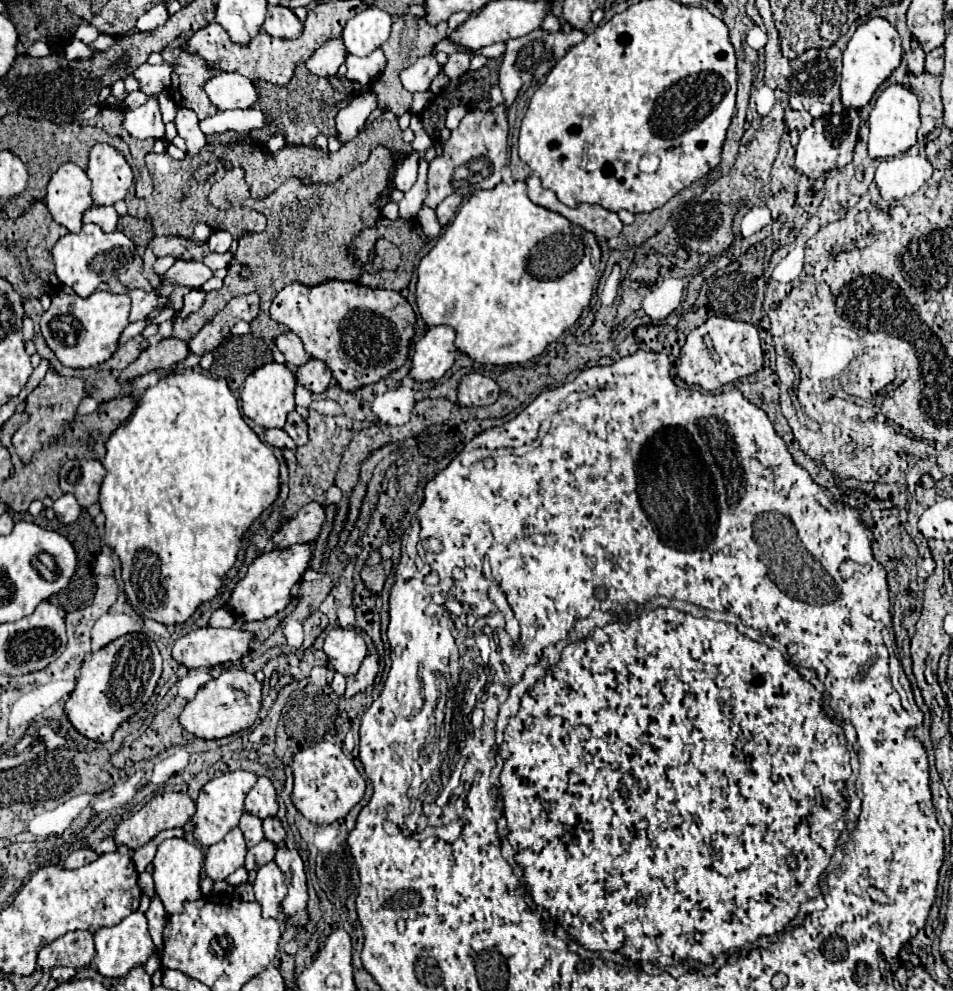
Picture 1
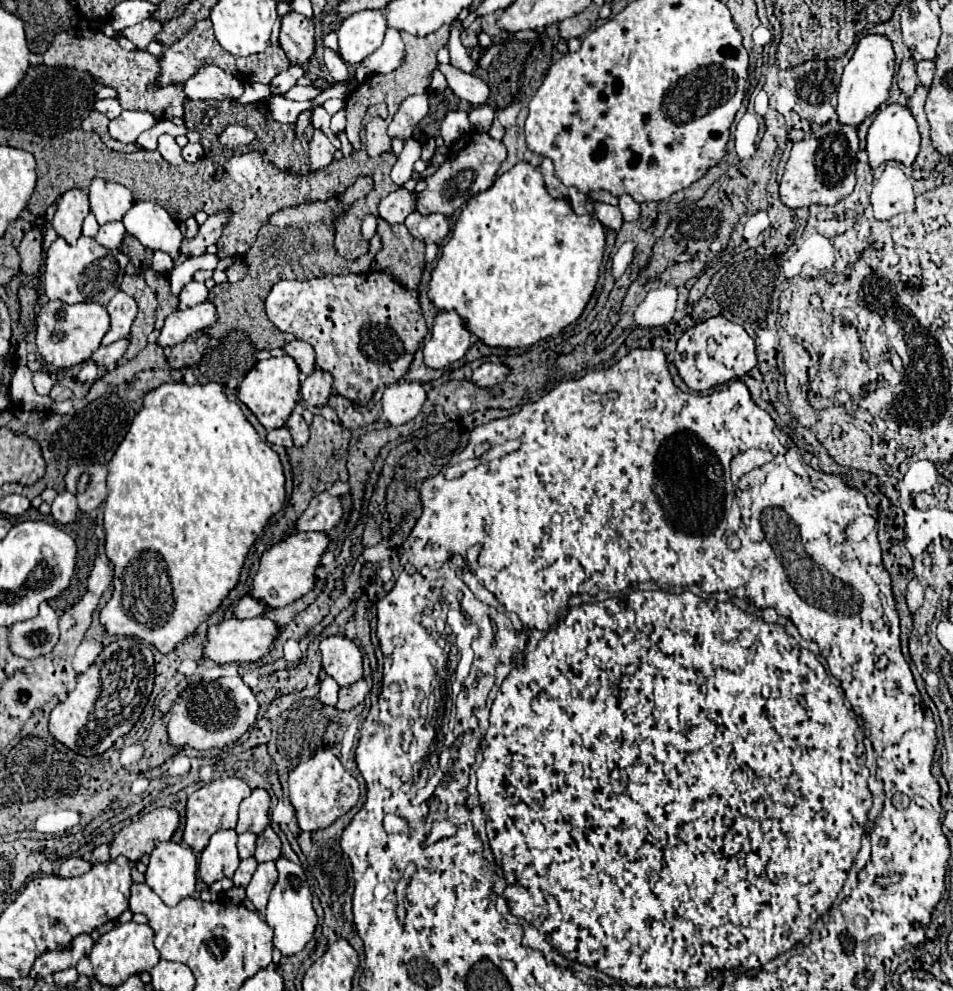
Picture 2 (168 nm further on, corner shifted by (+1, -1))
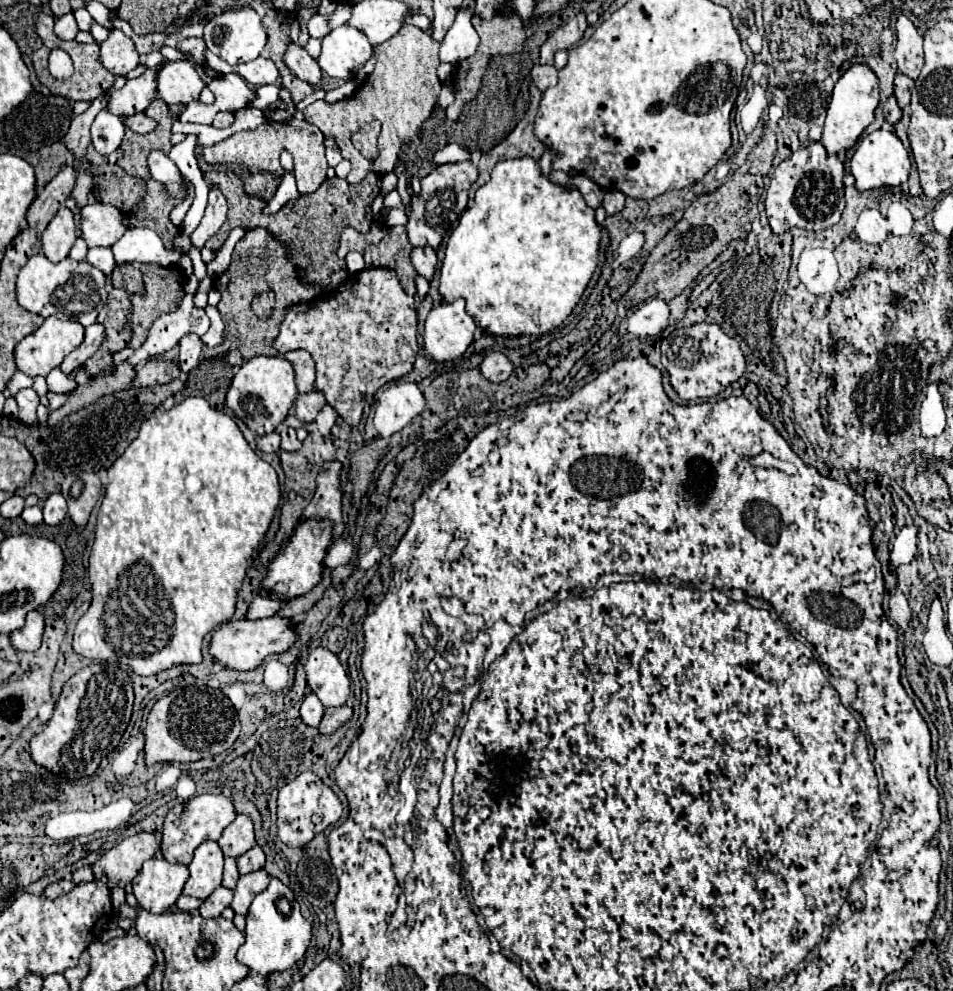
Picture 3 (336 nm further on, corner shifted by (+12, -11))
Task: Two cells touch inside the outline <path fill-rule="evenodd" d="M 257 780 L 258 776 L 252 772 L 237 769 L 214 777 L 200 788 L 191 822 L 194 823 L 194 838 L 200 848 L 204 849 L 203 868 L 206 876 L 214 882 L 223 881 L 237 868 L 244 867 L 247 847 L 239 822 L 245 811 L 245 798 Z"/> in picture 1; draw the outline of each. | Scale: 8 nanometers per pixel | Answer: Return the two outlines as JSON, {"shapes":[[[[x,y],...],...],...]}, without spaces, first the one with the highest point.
{"shapes":[[[[237,769],[222,773],[221,776],[206,782],[195,800],[196,810],[191,822],[194,823],[194,838],[199,843],[200,848],[204,849],[223,840],[227,832],[239,827],[240,817],[245,811],[245,798],[256,784],[258,776],[247,772],[247,770]]],[[[239,827],[233,828],[223,840],[204,848],[204,853],[203,868],[206,876],[214,882],[225,880],[237,868],[244,867],[247,847],[243,832]]]]}

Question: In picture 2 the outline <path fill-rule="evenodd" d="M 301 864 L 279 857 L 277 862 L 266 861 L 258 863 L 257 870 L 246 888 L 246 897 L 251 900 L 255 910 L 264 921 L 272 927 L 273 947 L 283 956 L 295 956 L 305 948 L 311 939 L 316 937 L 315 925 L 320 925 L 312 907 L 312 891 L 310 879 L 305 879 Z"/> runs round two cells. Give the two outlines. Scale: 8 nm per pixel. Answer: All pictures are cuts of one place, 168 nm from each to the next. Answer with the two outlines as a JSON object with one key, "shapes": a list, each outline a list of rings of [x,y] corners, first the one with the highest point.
{"shapes":[[[[281,856],[277,859],[276,867],[278,878],[269,896],[263,918],[274,930],[274,949],[280,951],[283,956],[295,956],[305,948],[311,939],[316,937],[316,934],[313,934],[315,933],[315,925],[319,927],[320,922],[311,904],[310,879],[305,879],[307,872],[301,867],[301,864]]],[[[266,861],[258,863],[257,870],[246,888],[246,897],[251,900],[255,910],[260,916],[264,916],[269,896],[278,878],[276,862]]]]}

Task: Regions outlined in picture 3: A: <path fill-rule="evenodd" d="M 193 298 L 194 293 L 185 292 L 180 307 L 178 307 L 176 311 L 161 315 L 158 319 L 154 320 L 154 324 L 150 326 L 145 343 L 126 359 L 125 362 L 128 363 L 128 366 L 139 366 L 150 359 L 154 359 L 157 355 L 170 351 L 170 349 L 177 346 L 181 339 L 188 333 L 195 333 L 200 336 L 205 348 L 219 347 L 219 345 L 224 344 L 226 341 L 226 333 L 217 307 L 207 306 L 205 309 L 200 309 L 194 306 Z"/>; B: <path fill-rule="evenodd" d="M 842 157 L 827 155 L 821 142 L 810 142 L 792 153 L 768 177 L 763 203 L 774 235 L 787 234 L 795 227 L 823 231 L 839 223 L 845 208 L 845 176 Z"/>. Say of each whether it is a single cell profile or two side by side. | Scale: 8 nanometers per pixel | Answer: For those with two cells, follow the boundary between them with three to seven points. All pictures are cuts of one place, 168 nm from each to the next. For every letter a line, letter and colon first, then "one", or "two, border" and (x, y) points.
A: two, border (205, 309), (210, 324), (201, 336)
B: one

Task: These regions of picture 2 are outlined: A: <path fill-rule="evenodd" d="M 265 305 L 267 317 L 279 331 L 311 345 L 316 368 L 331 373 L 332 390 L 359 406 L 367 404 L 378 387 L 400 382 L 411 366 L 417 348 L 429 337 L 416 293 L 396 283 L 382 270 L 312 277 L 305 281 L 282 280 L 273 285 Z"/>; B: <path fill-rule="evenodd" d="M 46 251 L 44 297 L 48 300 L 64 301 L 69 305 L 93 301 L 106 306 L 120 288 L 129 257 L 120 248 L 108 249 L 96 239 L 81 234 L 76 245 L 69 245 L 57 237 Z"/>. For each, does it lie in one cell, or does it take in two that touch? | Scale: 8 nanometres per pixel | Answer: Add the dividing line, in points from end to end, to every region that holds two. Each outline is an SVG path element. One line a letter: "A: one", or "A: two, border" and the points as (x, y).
A: one
B: one

